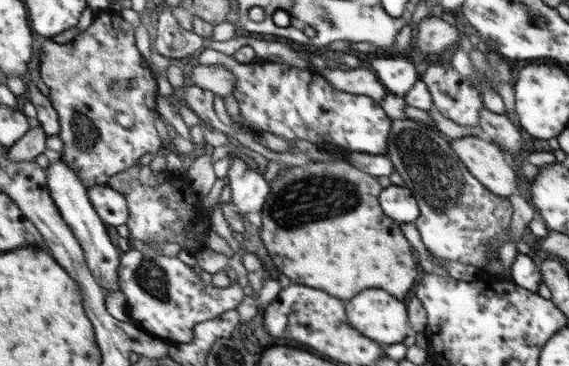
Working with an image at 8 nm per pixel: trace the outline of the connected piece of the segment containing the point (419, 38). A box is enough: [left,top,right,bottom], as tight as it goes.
[415,16,459,55]

